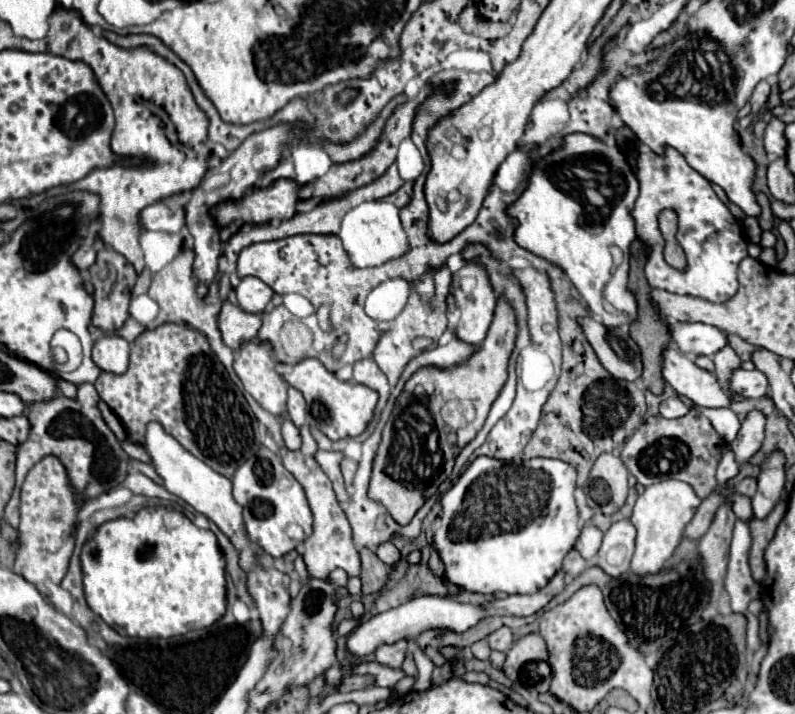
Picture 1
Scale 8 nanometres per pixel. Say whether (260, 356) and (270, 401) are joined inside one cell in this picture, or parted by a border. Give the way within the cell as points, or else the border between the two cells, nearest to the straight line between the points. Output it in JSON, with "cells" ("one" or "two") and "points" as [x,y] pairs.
{"cells":"one","points":[[266,379]]}

